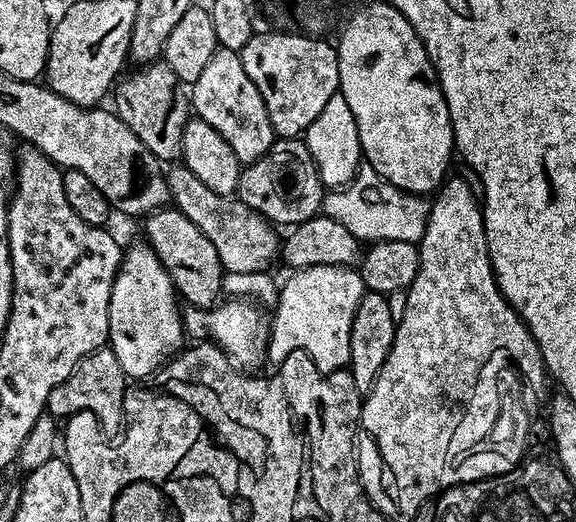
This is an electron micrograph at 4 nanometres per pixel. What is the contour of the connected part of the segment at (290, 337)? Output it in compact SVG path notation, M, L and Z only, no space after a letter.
M313 265L291 273L278 292L275 319L269 323L267 359L278 365L294 351L304 351L323 374L342 371L351 362L349 333L361 297L365 294L363 277L355 267Z

